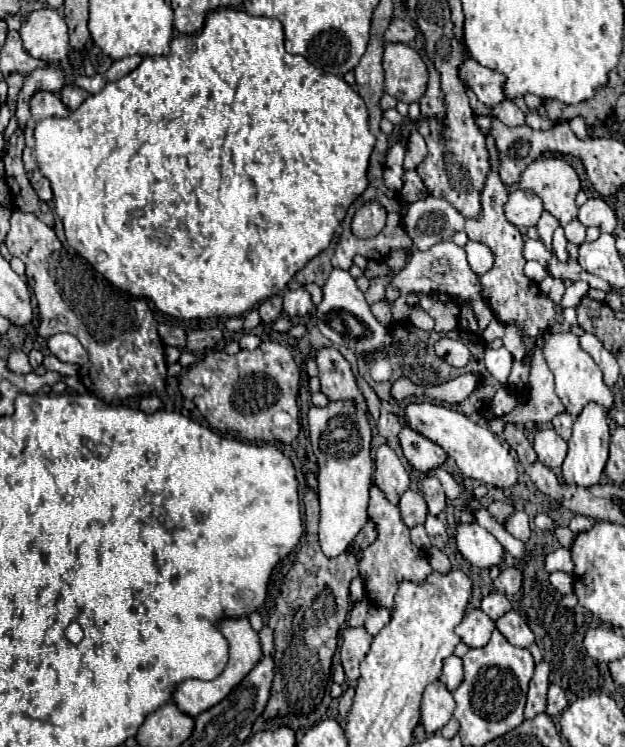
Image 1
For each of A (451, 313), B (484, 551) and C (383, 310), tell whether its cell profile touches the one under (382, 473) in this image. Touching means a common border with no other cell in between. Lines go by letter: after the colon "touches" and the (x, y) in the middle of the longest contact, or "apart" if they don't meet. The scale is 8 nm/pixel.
A: apart
B: apart
C: apart

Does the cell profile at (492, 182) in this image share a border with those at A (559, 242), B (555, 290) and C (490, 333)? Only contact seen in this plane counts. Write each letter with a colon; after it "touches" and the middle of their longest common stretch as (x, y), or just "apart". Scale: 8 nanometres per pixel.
A: apart
B: touches (546, 295)
C: touches (500, 321)

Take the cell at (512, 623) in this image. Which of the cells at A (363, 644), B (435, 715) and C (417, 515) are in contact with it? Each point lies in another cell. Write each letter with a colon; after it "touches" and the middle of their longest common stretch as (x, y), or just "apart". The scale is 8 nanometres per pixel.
A: apart
B: apart
C: apart

